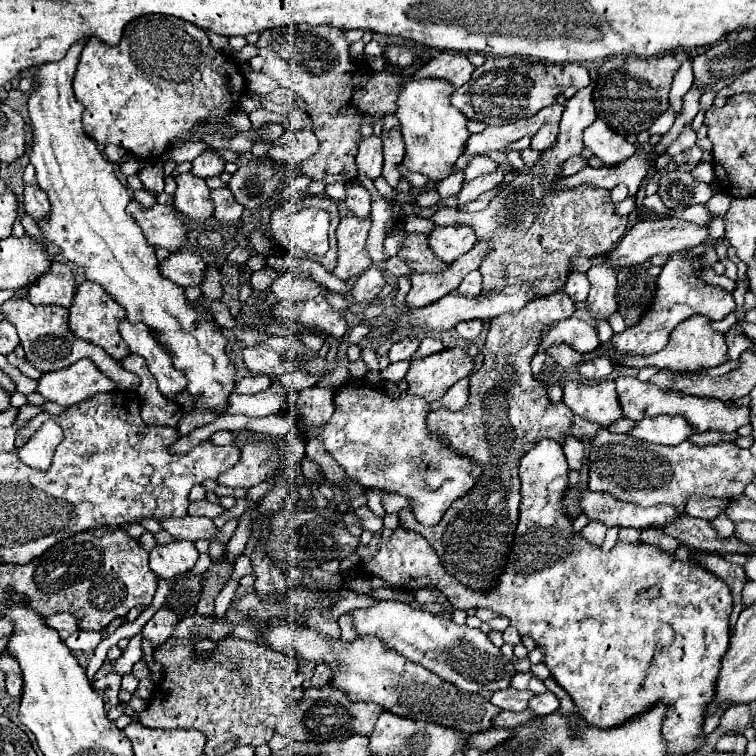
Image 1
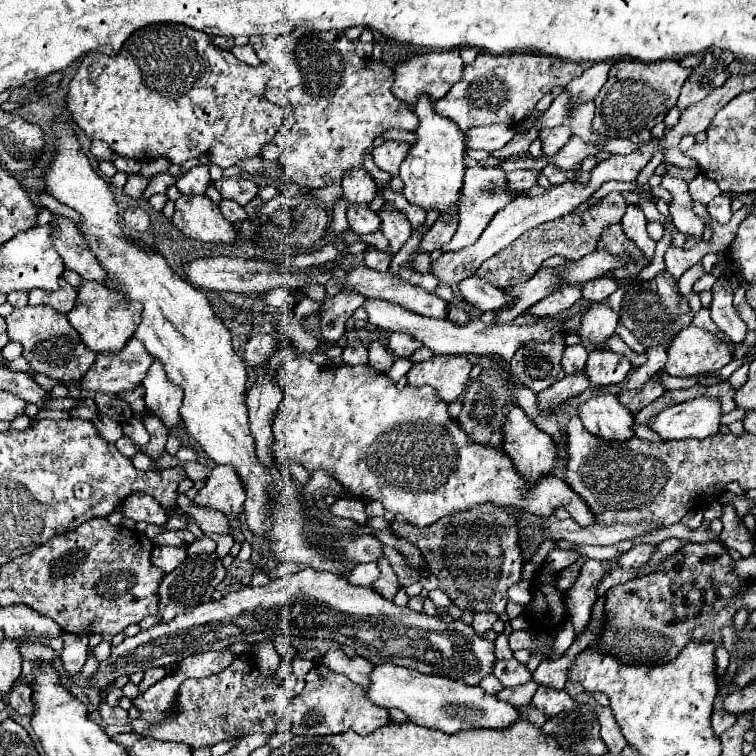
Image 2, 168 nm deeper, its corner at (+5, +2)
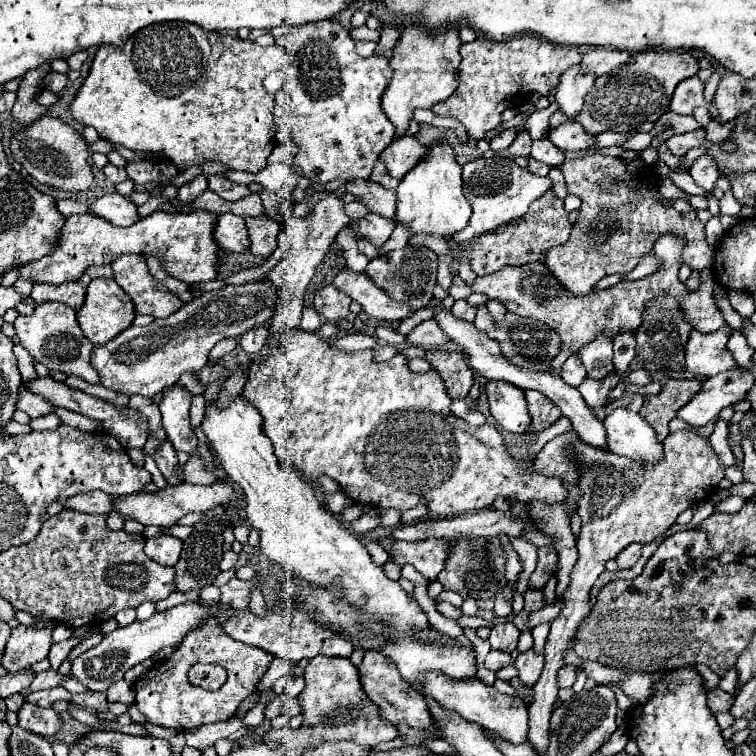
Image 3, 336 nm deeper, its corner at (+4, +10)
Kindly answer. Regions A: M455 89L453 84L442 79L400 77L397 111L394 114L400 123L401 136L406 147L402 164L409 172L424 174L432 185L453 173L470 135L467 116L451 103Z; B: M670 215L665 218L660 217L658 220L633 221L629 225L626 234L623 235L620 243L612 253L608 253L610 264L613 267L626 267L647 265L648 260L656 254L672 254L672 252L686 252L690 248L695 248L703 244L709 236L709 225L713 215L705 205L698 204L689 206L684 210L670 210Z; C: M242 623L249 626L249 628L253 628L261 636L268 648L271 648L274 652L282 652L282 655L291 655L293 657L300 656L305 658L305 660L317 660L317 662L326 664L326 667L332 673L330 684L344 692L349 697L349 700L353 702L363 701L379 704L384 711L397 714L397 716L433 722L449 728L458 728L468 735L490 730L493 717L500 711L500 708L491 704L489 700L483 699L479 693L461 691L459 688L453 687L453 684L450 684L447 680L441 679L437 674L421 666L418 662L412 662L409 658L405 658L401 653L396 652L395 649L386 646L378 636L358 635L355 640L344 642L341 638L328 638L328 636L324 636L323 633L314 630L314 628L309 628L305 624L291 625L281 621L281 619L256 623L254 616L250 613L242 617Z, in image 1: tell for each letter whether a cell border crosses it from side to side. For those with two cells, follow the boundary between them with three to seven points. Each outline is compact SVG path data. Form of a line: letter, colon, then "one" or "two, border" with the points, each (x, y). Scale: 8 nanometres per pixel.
A: one
B: two, border (670, 215), (673, 214), (688, 221), (708, 226)
C: one

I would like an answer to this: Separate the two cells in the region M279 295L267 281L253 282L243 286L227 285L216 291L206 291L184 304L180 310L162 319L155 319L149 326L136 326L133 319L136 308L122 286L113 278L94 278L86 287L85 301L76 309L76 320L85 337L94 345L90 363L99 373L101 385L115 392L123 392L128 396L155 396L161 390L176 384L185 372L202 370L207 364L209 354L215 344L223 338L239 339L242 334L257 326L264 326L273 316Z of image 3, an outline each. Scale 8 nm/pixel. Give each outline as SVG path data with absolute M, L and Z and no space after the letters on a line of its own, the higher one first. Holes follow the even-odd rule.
M94 278L86 287L85 301L76 309L76 320L85 337L94 346L107 344L109 340L129 327L136 315L136 308L122 286L113 278Z
M267 281L206 291L170 316L155 319L149 326L131 323L107 344L94 346L90 363L105 388L130 397L152 397L176 384L185 372L202 370L213 346L223 338L239 339L245 332L267 324L279 302L274 286Z

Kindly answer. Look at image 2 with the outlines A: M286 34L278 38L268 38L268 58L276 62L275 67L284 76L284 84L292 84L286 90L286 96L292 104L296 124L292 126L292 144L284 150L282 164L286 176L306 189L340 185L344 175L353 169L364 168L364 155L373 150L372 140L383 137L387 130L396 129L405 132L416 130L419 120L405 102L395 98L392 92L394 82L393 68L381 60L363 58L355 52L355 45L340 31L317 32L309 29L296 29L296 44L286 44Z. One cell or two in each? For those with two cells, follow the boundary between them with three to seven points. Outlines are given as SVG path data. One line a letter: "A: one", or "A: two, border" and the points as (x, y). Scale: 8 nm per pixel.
A: one

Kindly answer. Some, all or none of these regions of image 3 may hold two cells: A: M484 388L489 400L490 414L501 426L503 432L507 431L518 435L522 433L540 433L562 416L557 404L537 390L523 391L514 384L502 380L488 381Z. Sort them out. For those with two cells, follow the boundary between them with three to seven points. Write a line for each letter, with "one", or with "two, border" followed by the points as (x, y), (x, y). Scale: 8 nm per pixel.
A: two, border (525, 391), (527, 411), (531, 419), (528, 432)

